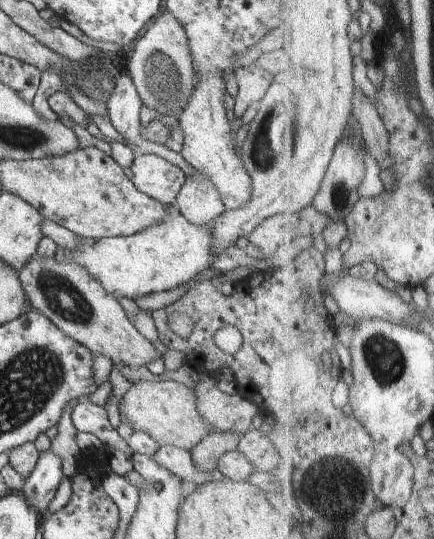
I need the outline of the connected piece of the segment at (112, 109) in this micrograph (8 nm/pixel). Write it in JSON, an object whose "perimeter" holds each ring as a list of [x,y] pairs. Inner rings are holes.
{"perimeter":[[[117,75],[115,86],[105,103],[107,116],[112,126],[126,140],[126,145],[130,147],[135,157],[155,154],[178,166],[187,179],[188,176],[194,174],[196,171],[194,168],[190,172],[186,170],[186,160],[180,156],[179,152],[154,142],[148,142],[140,134],[140,110],[143,104],[130,75]]]}

